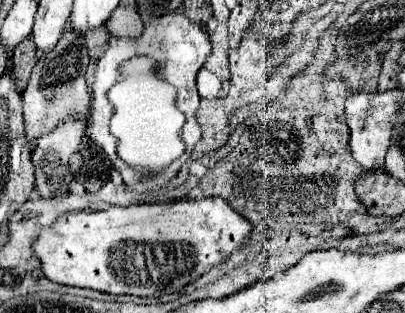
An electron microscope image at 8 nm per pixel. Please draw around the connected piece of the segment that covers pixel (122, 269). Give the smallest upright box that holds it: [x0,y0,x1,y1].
[34,197,252,297]

